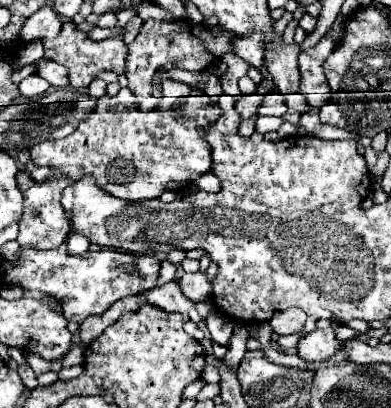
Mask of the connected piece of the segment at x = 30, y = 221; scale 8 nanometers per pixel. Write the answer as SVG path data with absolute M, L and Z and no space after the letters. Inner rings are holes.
M19 171L19 191L25 197L25 209L23 209L19 237L17 237L19 245L31 245L37 249L55 249L65 241L65 237L71 229L71 223L65 217L65 209L61 207L61 193L67 185L71 185L71 181L67 177L63 177L59 181L35 183L27 177L25 171Z

